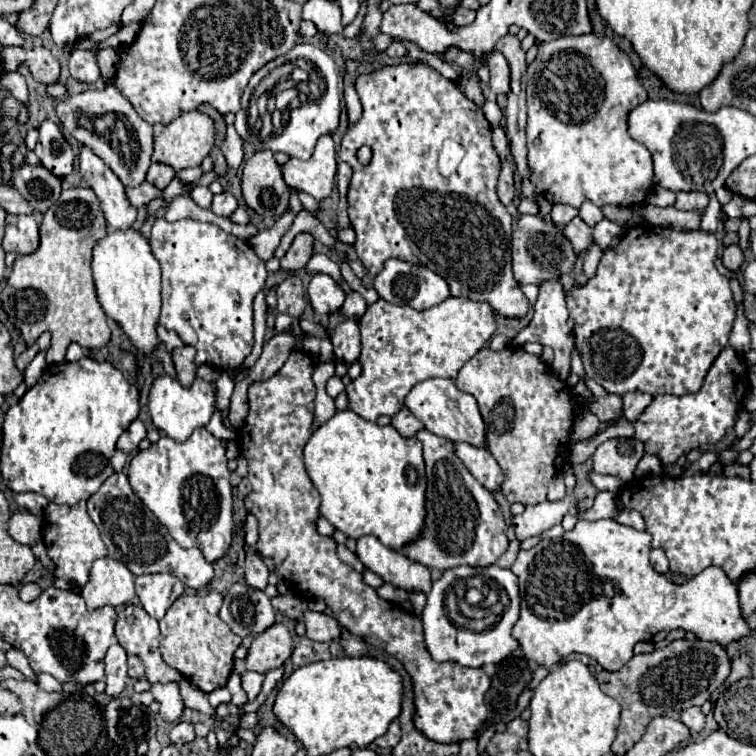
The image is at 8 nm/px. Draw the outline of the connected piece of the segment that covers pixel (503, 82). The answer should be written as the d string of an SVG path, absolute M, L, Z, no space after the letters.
M492 51L492 55L486 61L490 69L490 87L494 93L508 93L510 91L510 69L502 53Z

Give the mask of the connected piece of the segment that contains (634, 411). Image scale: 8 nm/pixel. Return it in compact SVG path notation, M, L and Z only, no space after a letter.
M632 391L632 393L626 393L622 399L624 399L624 417L630 423L634 423L644 413L644 409L652 403L654 395L640 393L640 391Z

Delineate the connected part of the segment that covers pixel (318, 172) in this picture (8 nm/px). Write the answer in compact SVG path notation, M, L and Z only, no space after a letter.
M324 135L318 139L314 155L308 161L300 161L292 157L286 165L282 165L284 181L296 191L304 191L314 199L330 197L334 189L336 177L336 147L332 135Z

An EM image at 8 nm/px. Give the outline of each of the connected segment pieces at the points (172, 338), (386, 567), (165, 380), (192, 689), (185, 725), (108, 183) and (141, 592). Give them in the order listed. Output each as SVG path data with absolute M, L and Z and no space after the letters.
M158 323L158 327L156 327L156 333L158 333L158 339L164 343L166 351L172 351L172 349L176 349L176 347L182 347L182 345L184 345L184 343L180 341L180 337L178 337L174 331L166 331L160 323Z
M370 535L356 539L356 555L366 569L374 571L394 587L400 587L404 591L430 591L430 569L410 561L398 551L390 551L380 543L378 537Z
M168 375L154 377L150 385L148 411L158 431L164 431L174 441L186 441L194 429L208 425L214 411L214 385L197 377L191 387L186 388Z
M184 677L180 679L180 695L182 695L182 701L184 701L186 709L194 709L194 711L200 711L200 713L206 713L206 715L214 717L214 709L208 703L208 693L200 691L194 683L190 683Z
M182 721L182 723L176 723L174 729L170 731L170 739L174 745L184 745L184 743L190 743L194 739L194 725L188 723L188 721Z
M80 147L80 173L88 187L96 193L110 229L128 229L136 221L136 209L128 203L124 185L112 169L90 149Z
M170 573L136 577L136 595L146 613L154 619L162 619L182 593L184 583L180 583L180 579Z

